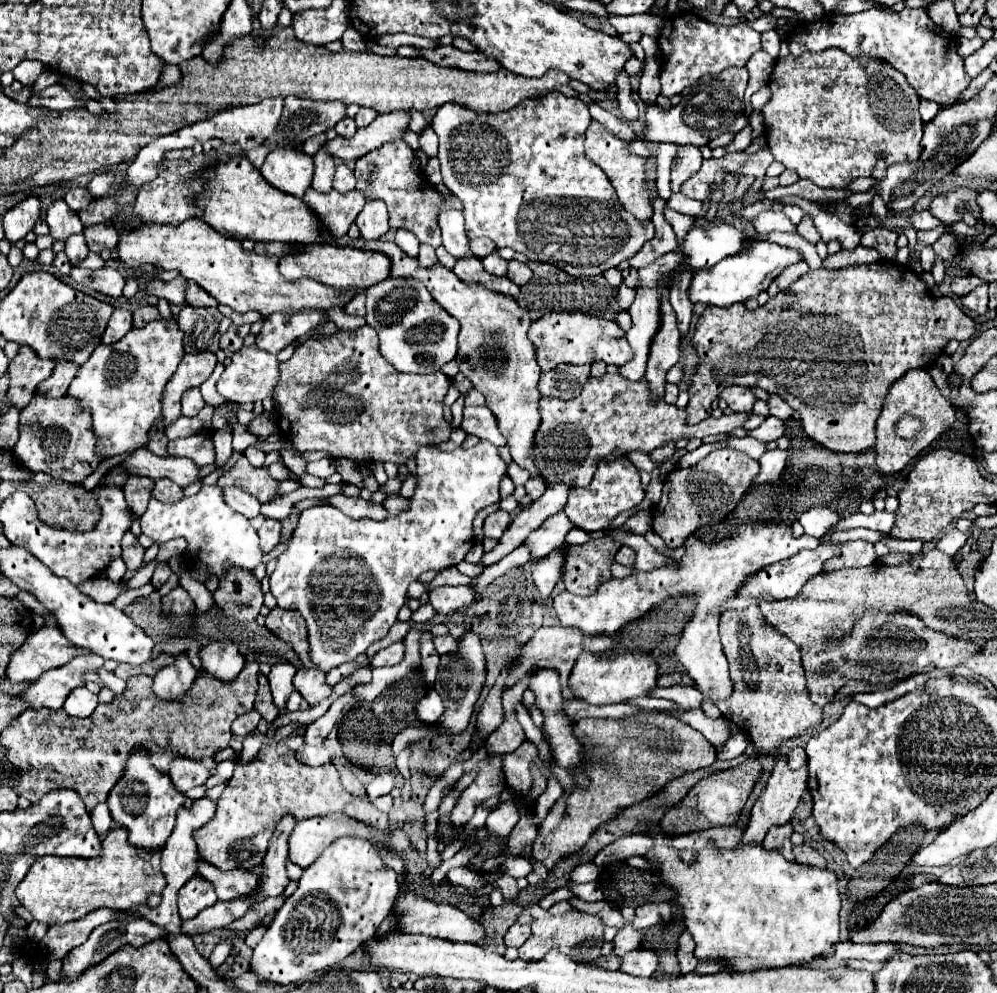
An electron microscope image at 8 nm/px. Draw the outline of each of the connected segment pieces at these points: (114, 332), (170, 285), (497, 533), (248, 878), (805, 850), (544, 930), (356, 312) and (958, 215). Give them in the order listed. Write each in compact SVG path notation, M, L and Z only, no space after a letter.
M115 308L103 336L101 336L101 344L115 344L117 340L121 340L129 330L133 328L133 322L131 322L131 312L129 310L123 310L123 308Z
M183 276L171 280L171 282L163 282L163 280L155 278L153 282L147 284L145 292L147 294L153 294L157 298L165 298L171 304L181 306L181 304L185 304L185 288L187 288L187 280Z
M497 510L497 512L493 512L493 514L489 514L485 518L485 522L483 522L483 534L489 536L489 538L499 540L509 524L511 524L511 514L505 512L505 510Z
M199 858L197 864L199 864L199 874L215 886L219 900L233 900L239 896L247 896L259 884L259 874L255 870L235 868L231 872L223 872L217 866L205 862L203 858Z
M801 844L801 846L793 846L793 854L795 854L795 862L805 862L811 866L825 866L825 858L811 846Z
M531 904L529 912L534 918L534 921L530 923L533 932L531 932L531 938L519 948L519 958L527 958L527 960L539 960L551 948L569 952L573 946L579 946L587 940L599 940L605 930L605 924L597 914L587 914L581 910L569 910L561 916L549 916L549 912L541 910L538 904Z
M365 292L355 294L355 298L351 298L351 300L343 306L343 312L345 312L345 314L351 314L351 316L363 316L363 314L365 314Z
M965 186L955 188L951 192L937 194L931 200L929 212L933 216L937 216L939 220L949 222L949 224L961 222L965 212L973 212L977 216L977 222L979 222L981 220L981 208L977 204L977 196L979 196L979 192L973 190L973 188L965 188Z

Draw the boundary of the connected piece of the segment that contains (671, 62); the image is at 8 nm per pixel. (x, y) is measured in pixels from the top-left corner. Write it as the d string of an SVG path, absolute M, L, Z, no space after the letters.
M681 12L681 20L665 20L665 28L659 36L659 48L663 54L660 93L673 96L695 84L705 74L719 74L731 66L745 66L747 60L761 50L761 34L745 22L733 26L715 25L693 12Z

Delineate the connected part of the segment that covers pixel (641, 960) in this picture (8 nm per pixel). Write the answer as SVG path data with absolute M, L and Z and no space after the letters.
M637 948L621 956L621 966L619 970L635 974L635 976L653 976L657 970L657 954L647 948Z

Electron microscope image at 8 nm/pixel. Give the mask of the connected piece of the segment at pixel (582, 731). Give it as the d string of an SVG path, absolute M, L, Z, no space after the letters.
M641 712L635 716L627 716L621 720L613 720L613 718L583 718L579 722L575 722L575 736L579 736L579 740L583 742L583 748L587 750L587 758L591 758L591 788L587 790L573 790L573 794L567 800L567 814L571 814L571 818L565 818L551 836L541 838L537 836L533 842L533 856L537 860L541 860L547 868L551 868L559 858L569 856L573 852L579 852L591 832L605 822L609 816L613 816L619 808L631 806L633 802L639 802L643 798L653 796L655 792L659 792L669 780L683 776L685 772L693 772L699 768L707 768L717 760L715 754L715 746L695 728L691 728L689 724L669 716L669 714L657 714L657 712Z

